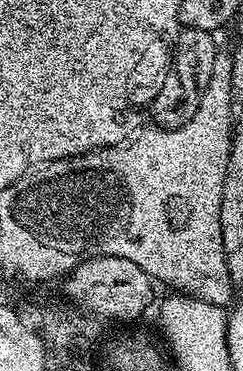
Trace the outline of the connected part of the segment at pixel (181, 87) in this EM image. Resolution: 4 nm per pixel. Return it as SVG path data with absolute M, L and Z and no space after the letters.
M182 28L175 38L173 66L161 81L161 90L153 97L152 124L159 129L178 129L191 123L195 111L199 111L199 99L211 83L211 71L215 71L215 59L219 52L218 38L207 31Z

